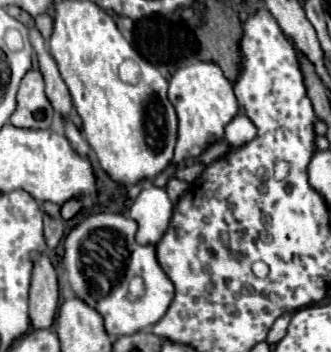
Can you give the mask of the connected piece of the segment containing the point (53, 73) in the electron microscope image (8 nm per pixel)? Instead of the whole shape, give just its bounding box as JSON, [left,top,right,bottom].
[30,27,72,119]

